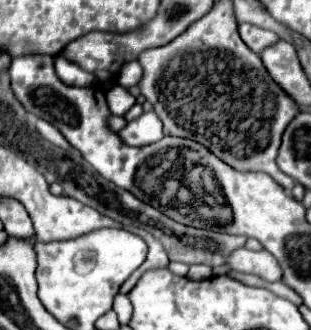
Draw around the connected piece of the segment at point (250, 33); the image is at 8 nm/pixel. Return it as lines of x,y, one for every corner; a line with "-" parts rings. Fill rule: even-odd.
239,24
239,34
241,34
243,42
245,42
253,52
257,52
257,54
259,54
259,50
269,48
271,44
275,44
275,42
281,40
275,32
263,30
263,28
253,26
253,24

